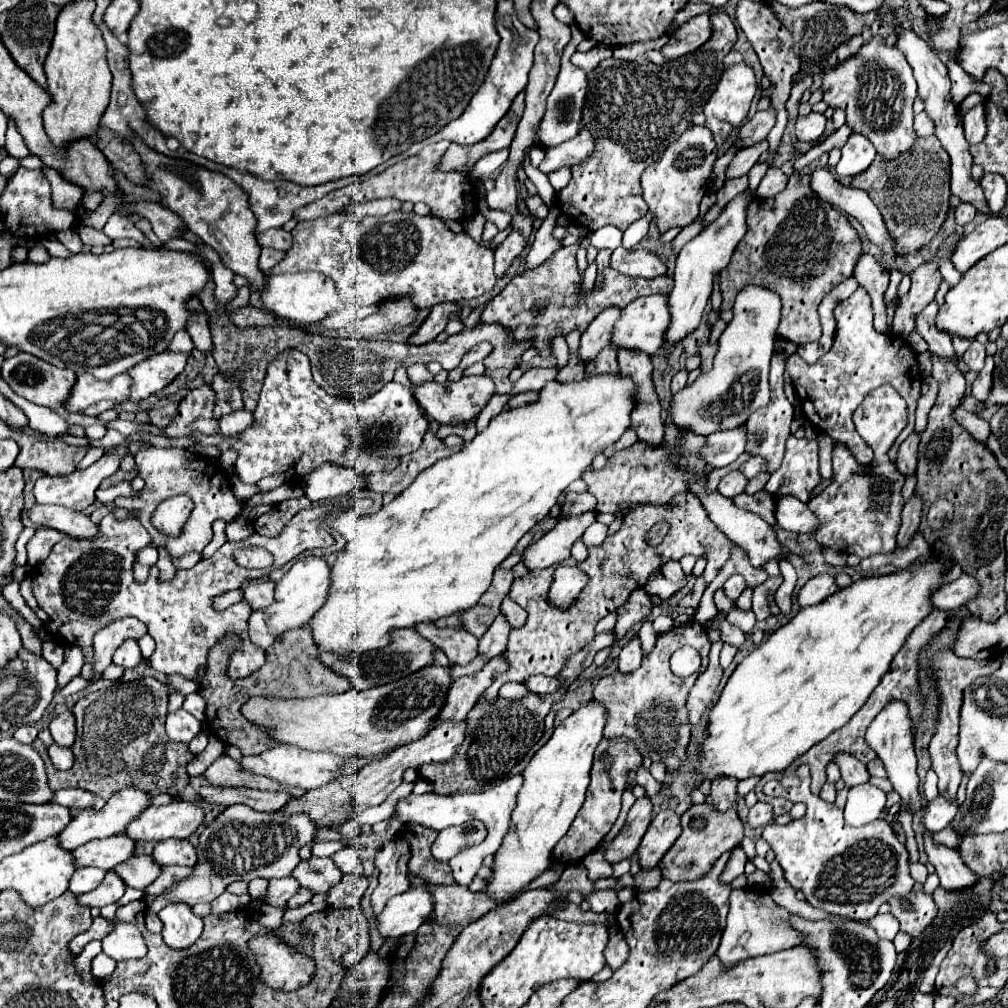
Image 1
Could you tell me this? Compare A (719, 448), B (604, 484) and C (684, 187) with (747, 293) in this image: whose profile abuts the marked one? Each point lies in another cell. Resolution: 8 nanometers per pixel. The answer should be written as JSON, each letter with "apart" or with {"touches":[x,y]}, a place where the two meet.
{"A":{"touches":[725,429]},"B":{"touches":[685,428]},"C":"apart"}

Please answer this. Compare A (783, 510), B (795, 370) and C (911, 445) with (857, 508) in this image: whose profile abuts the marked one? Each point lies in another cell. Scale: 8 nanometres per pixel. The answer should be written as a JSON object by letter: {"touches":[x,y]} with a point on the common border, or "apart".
{"A":{"touches":[814,515]},"B":{"touches":[853,454]},"C":{"touches":[899,471]}}

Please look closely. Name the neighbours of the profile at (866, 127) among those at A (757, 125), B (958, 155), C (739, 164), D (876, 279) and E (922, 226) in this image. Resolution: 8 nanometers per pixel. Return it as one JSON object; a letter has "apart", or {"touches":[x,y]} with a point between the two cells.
{"A":"apart","B":{"touches":[909,66]},"C":"apart","D":"apart","E":{"touches":[899,153]}}

